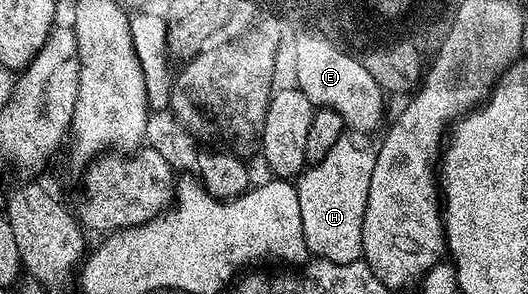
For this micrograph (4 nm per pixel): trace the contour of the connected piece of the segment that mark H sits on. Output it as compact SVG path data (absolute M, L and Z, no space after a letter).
M344 134L329 150L325 158L314 161L313 166L298 177L295 189L301 202L301 226L305 230L307 251L312 257L338 264L348 264L363 255L363 223L365 222L365 202L369 198L369 178L373 178L375 148L366 148L354 135Z

